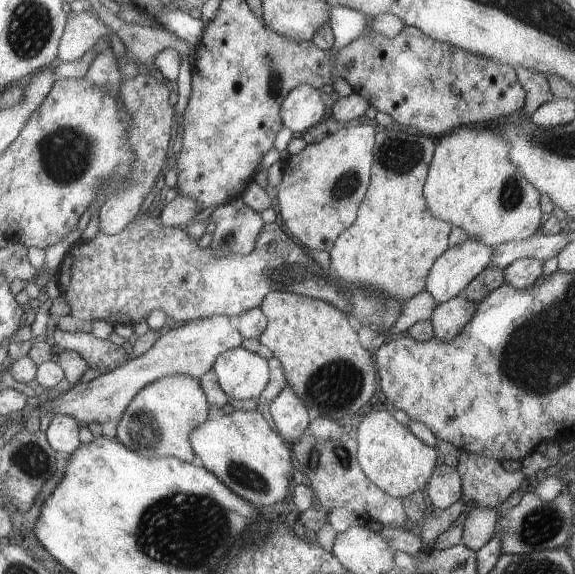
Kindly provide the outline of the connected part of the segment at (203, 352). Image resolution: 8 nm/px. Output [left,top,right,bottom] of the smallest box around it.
[37,315,242,426]

